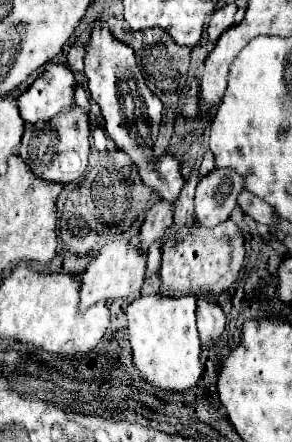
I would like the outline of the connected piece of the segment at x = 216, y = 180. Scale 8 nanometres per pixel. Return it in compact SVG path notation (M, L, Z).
M211 170L197 184L195 220L199 226L213 228L231 216L237 196L243 190L243 178L233 170Z

